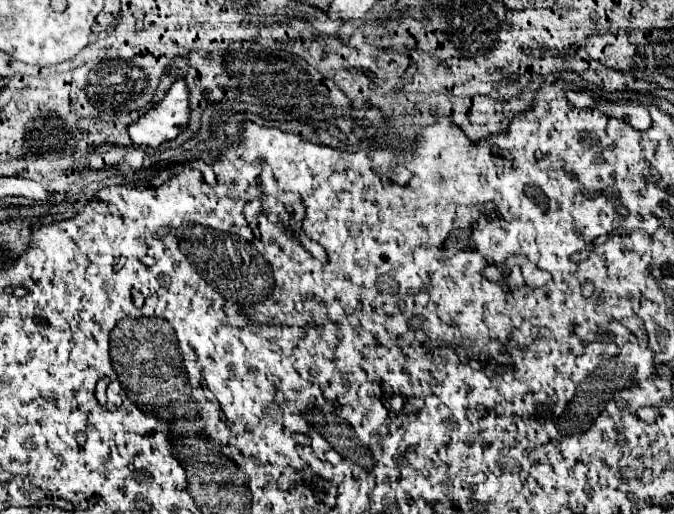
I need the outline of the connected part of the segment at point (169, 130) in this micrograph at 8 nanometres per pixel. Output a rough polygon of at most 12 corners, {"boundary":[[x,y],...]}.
{"boundary":[[178,78],[128,134],[158,148],[190,126],[188,86]]}

